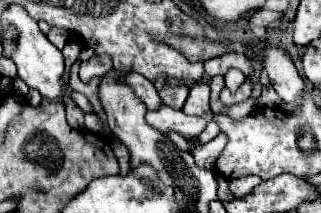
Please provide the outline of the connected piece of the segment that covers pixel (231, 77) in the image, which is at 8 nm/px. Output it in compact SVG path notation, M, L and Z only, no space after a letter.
M228 69L228 73L224 75L224 81L226 81L226 87L230 87L234 91L238 85L242 85L246 81L246 77L240 69Z

